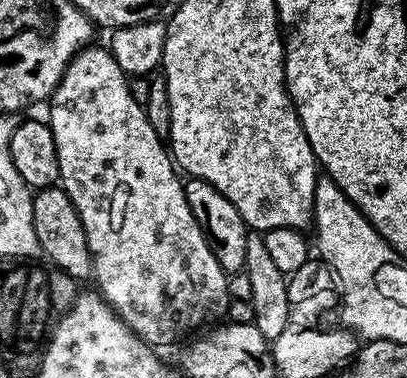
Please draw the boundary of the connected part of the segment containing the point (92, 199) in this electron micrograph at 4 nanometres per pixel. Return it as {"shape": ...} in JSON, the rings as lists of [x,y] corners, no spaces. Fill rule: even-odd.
{"shape":[[[97,43],[90,44],[79,50],[69,60],[65,74],[61,76],[57,89],[47,102],[47,108],[49,108],[47,123],[55,135],[55,151],[59,155],[59,175],[61,176],[59,184],[71,199],[71,203],[83,223],[85,242],[93,260],[91,277],[92,280],[97,280],[96,292],[100,293],[101,298],[121,316],[123,323],[127,323],[127,327],[131,327],[131,331],[135,331],[135,335],[139,335],[139,339],[143,339],[154,347],[160,347],[160,345],[173,345],[176,341],[183,340],[192,329],[202,328],[201,330],[204,330],[206,327],[220,322],[226,316],[231,300],[231,293],[229,293],[231,277],[230,274],[223,271],[223,267],[219,267],[219,259],[215,259],[215,255],[211,255],[211,247],[207,243],[205,233],[199,227],[199,223],[187,203],[182,178],[177,178],[178,166],[175,164],[170,150],[163,144],[162,137],[157,134],[155,127],[151,127],[145,114],[145,106],[135,103],[131,97],[129,80],[130,78],[119,67],[119,63],[115,63],[113,54],[109,52],[108,48],[101,46],[100,49]]]}

